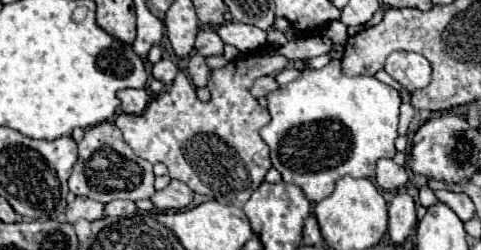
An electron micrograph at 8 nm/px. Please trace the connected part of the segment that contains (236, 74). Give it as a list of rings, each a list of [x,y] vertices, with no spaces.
[[[258,50],[254,58],[246,54],[220,70],[212,70],[208,78],[212,102],[200,102],[192,82],[184,72],[178,72],[172,88],[156,96],[142,114],[120,114],[114,124],[136,156],[150,164],[164,162],[170,178],[182,180],[196,194],[206,194],[220,204],[242,206],[272,168],[268,146],[258,134],[270,122],[270,114],[248,88],[256,78],[280,72],[288,64],[290,60],[284,56],[262,54]]]

